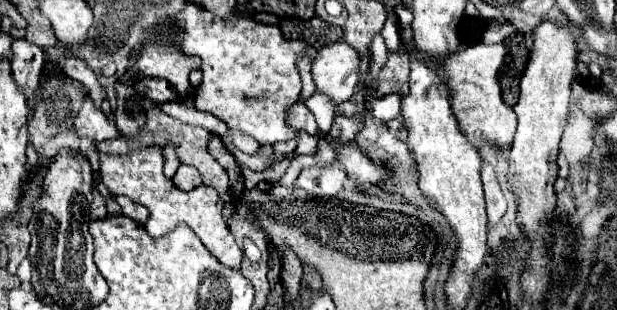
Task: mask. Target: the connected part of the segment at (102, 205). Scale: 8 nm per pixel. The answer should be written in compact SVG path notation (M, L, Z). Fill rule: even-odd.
M96 187L93 188L94 199L90 206L89 218L91 220L103 219L107 216L106 199L98 192Z

